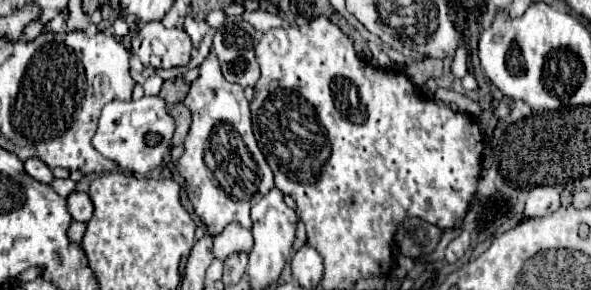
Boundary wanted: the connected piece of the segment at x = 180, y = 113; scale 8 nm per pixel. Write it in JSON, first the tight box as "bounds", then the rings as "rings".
{"bounds":[169,102,191,146],"rings":[[[179,102],[169,112],[171,112],[171,116],[177,122],[177,130],[173,134],[173,146],[177,146],[177,144],[183,144],[183,140],[185,140],[185,136],[189,132],[189,126],[191,126],[191,110],[183,102]]]}

